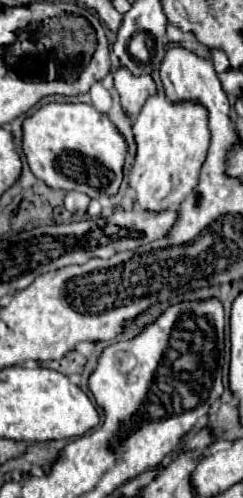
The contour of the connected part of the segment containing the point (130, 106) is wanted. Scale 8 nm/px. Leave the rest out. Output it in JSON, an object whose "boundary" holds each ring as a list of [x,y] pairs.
{"boundary":[[[119,67],[115,73],[115,89],[119,91],[121,95],[121,103],[123,103],[123,109],[125,113],[135,119],[137,113],[141,111],[141,107],[145,105],[145,101],[155,95],[155,83],[151,77],[133,77],[127,69]]]}

